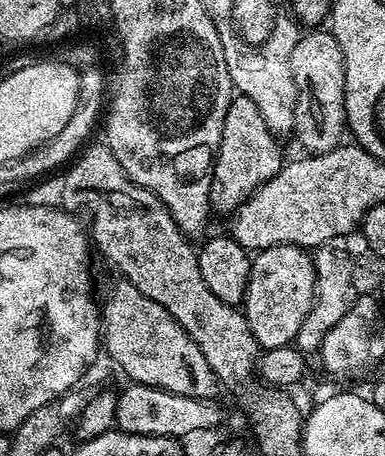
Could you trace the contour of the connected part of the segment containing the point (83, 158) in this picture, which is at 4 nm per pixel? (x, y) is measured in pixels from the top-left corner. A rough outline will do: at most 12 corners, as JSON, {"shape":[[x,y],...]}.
{"shape":[[105,145],[62,179],[93,246],[164,305],[219,384],[255,374],[245,314]]}

